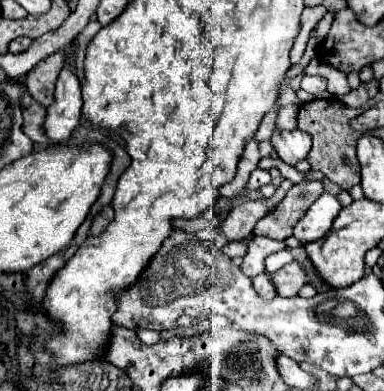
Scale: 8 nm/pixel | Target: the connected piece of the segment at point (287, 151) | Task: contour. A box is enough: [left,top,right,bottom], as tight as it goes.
[272,130,312,166]

